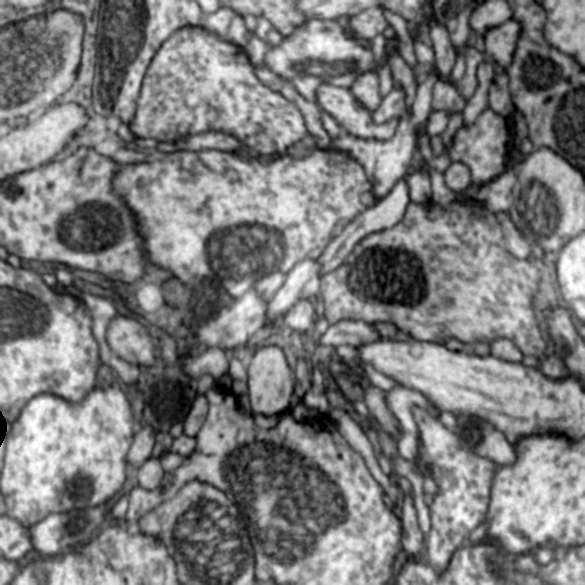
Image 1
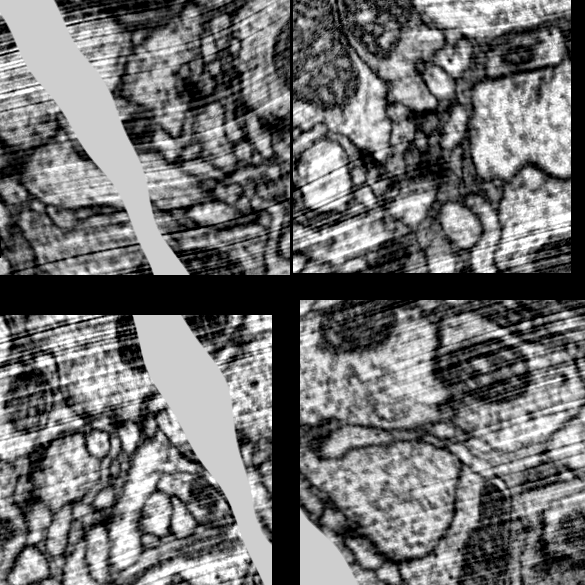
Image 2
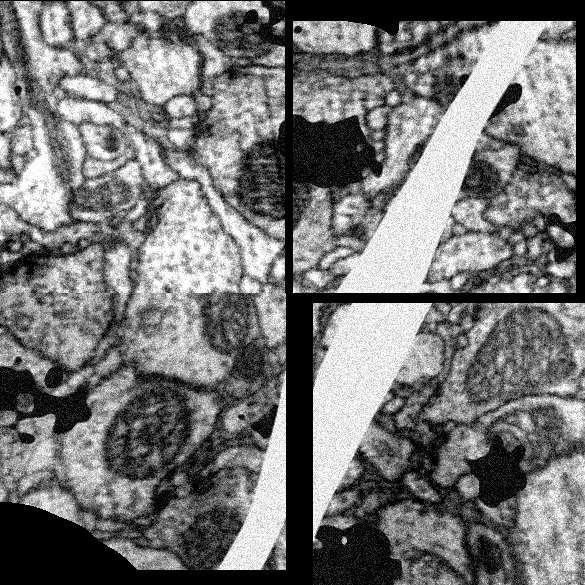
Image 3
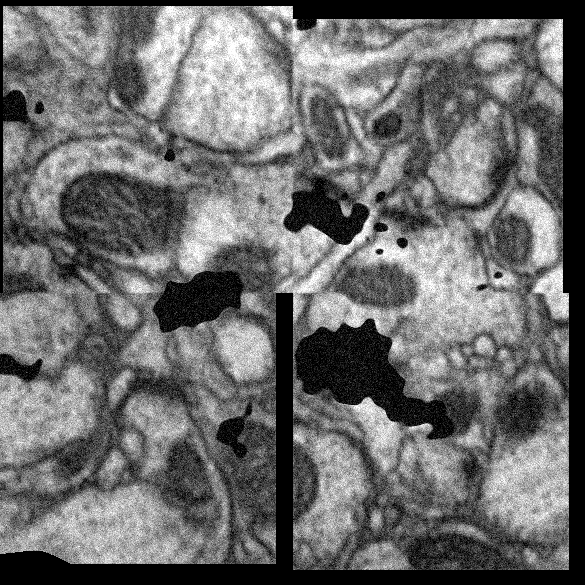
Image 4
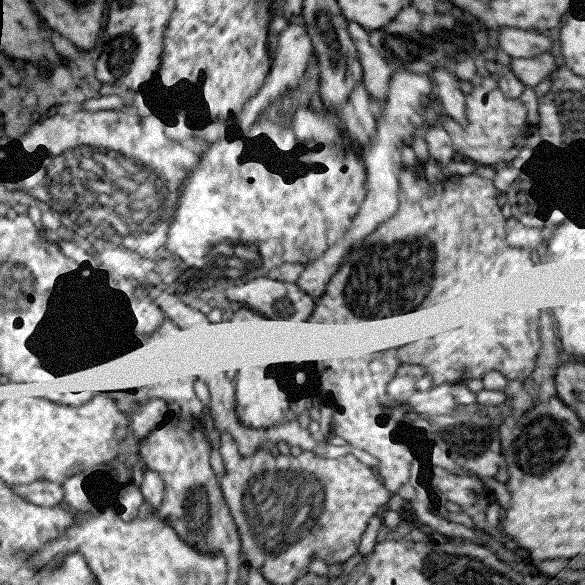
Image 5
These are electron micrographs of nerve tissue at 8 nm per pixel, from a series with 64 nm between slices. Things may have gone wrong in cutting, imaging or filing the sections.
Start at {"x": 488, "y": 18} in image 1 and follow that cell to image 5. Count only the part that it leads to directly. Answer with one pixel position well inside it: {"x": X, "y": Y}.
{"x": 514, "y": 43}

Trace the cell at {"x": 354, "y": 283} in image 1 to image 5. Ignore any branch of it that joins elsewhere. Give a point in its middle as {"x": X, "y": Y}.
{"x": 440, "y": 264}

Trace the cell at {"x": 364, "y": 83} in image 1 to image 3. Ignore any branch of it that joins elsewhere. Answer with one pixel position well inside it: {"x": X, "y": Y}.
{"x": 93, "y": 167}

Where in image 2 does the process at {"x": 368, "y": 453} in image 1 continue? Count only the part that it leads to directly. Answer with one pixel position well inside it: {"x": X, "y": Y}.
{"x": 261, "y": 138}

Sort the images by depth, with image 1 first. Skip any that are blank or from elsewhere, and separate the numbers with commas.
1, 2, 3, 4, 5

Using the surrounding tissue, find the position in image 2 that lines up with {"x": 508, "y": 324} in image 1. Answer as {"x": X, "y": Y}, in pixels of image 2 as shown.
{"x": 61, "y": 241}

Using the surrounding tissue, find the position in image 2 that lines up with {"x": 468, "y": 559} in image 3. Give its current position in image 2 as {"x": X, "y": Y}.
{"x": 517, "y": 80}

